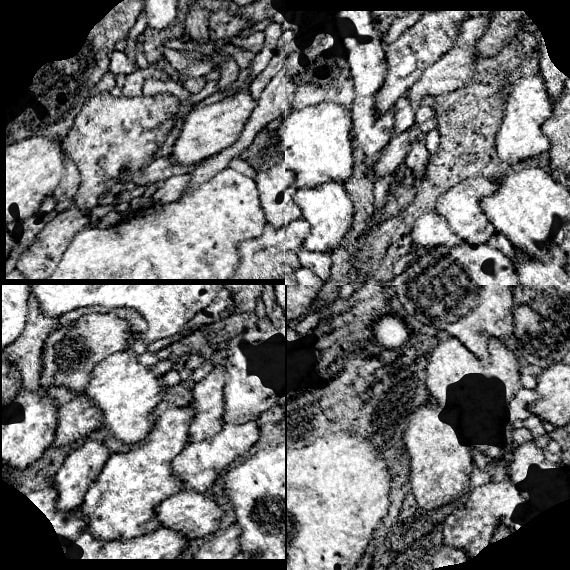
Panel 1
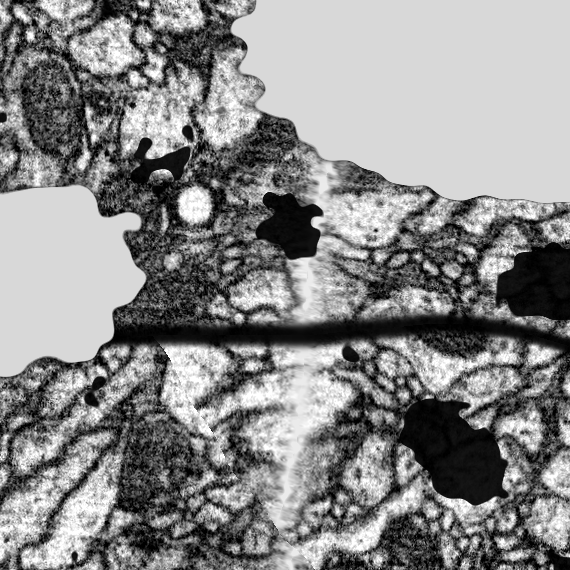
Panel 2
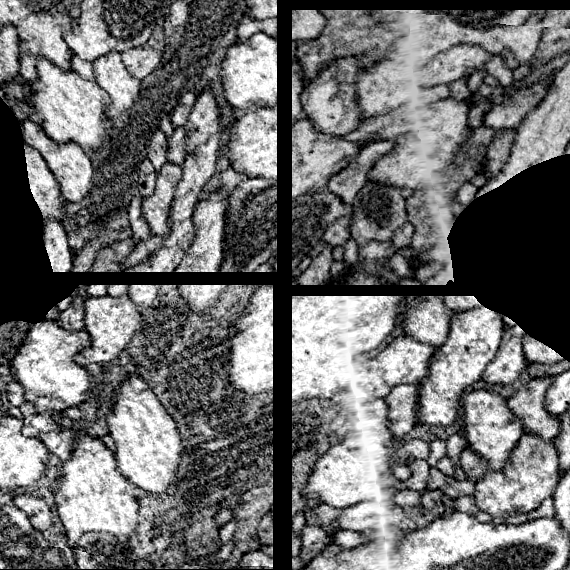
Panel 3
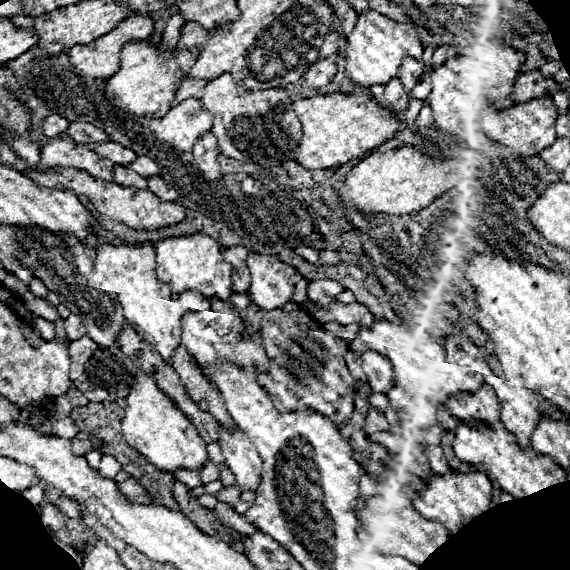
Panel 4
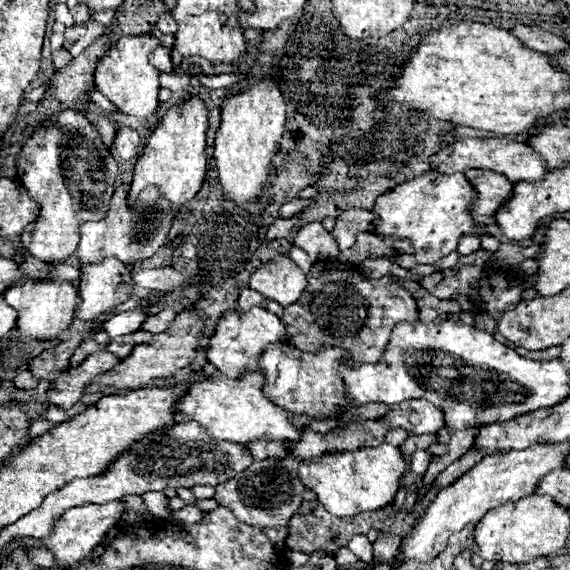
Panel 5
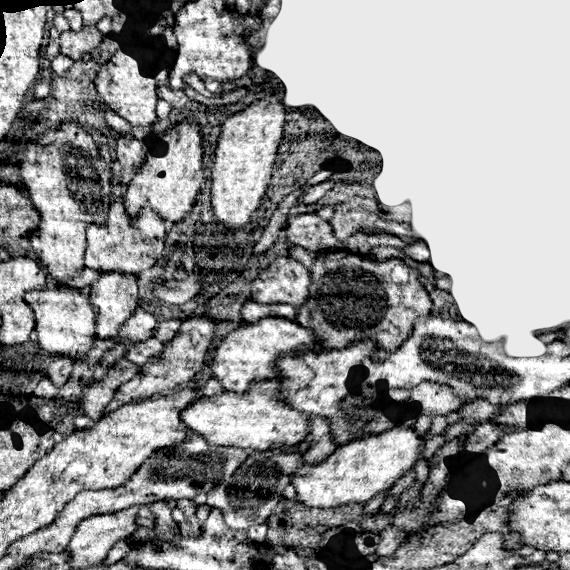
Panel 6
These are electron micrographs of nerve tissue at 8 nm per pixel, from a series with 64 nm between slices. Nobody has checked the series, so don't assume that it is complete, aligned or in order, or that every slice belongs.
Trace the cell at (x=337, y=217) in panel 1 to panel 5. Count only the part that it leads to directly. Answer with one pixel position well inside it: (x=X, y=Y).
(x=241, y=337)

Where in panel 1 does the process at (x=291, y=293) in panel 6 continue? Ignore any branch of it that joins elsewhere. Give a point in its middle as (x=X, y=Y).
(x=292, y=300)

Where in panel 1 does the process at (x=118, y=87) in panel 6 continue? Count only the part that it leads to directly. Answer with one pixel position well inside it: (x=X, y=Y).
(x=560, y=387)

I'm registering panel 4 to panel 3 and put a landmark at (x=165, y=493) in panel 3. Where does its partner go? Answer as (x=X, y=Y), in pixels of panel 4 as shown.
(x=352, y=194)

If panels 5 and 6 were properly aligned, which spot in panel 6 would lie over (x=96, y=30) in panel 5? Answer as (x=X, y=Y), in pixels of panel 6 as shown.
(x=93, y=33)

